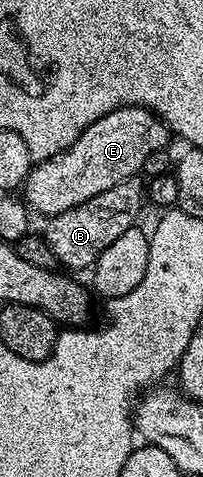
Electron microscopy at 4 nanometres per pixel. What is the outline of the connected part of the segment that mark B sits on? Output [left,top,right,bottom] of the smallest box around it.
[44,177,144,271]

